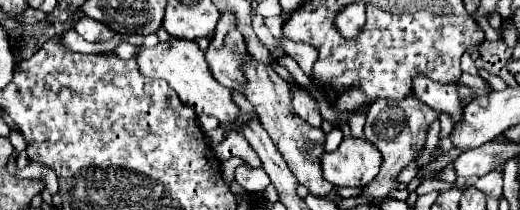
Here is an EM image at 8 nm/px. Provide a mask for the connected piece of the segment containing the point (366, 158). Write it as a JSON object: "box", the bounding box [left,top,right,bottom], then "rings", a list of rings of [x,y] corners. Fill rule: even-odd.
{"box":[321,137,381,187],"rings":[[[349,137],[333,153],[323,153],[321,165],[331,185],[365,187],[379,173],[381,153],[373,143]]]}

